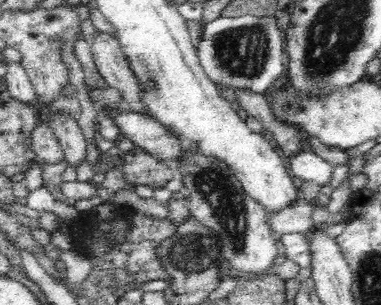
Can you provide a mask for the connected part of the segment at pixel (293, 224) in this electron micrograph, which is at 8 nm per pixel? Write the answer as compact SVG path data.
M299 198L291 207L268 214L267 225L269 225L271 233L274 234L275 240L283 235L304 234L309 229L314 228L313 208L313 205L309 204L305 198Z

